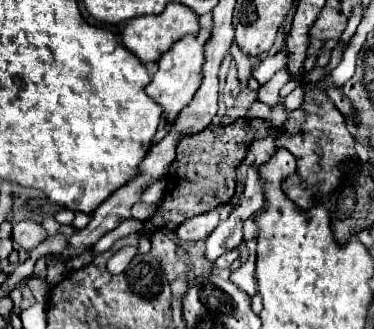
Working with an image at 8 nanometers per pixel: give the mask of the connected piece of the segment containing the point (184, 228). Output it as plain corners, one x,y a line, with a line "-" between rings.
213,208
211,212
205,212
203,216
193,216
187,222
179,224
179,228
175,232
185,242
203,240
203,238
207,238
215,230
215,226
219,224
219,220
221,220
219,218
219,210

